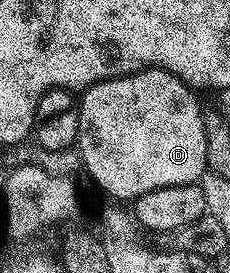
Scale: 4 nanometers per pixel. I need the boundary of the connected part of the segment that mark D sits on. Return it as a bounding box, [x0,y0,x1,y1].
[75,68,209,202]

